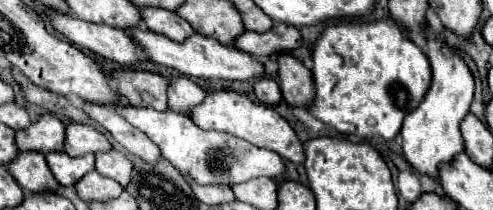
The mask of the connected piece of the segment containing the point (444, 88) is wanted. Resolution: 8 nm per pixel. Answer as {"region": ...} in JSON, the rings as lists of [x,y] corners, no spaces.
{"region":[[[425,28],[425,40],[427,48],[425,54],[431,64],[431,86],[419,106],[409,112],[403,120],[401,136],[403,136],[403,154],[407,162],[421,174],[427,174],[431,178],[437,178],[439,162],[451,162],[453,156],[465,150],[459,124],[469,112],[469,104],[473,100],[473,76],[463,58],[457,54],[457,50],[449,50],[449,54],[443,52],[445,40],[431,28]]]}

